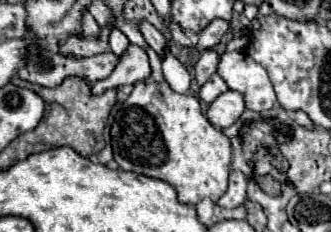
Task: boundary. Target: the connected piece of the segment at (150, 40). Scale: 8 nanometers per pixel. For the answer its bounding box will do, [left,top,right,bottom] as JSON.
[138,21,166,55]

